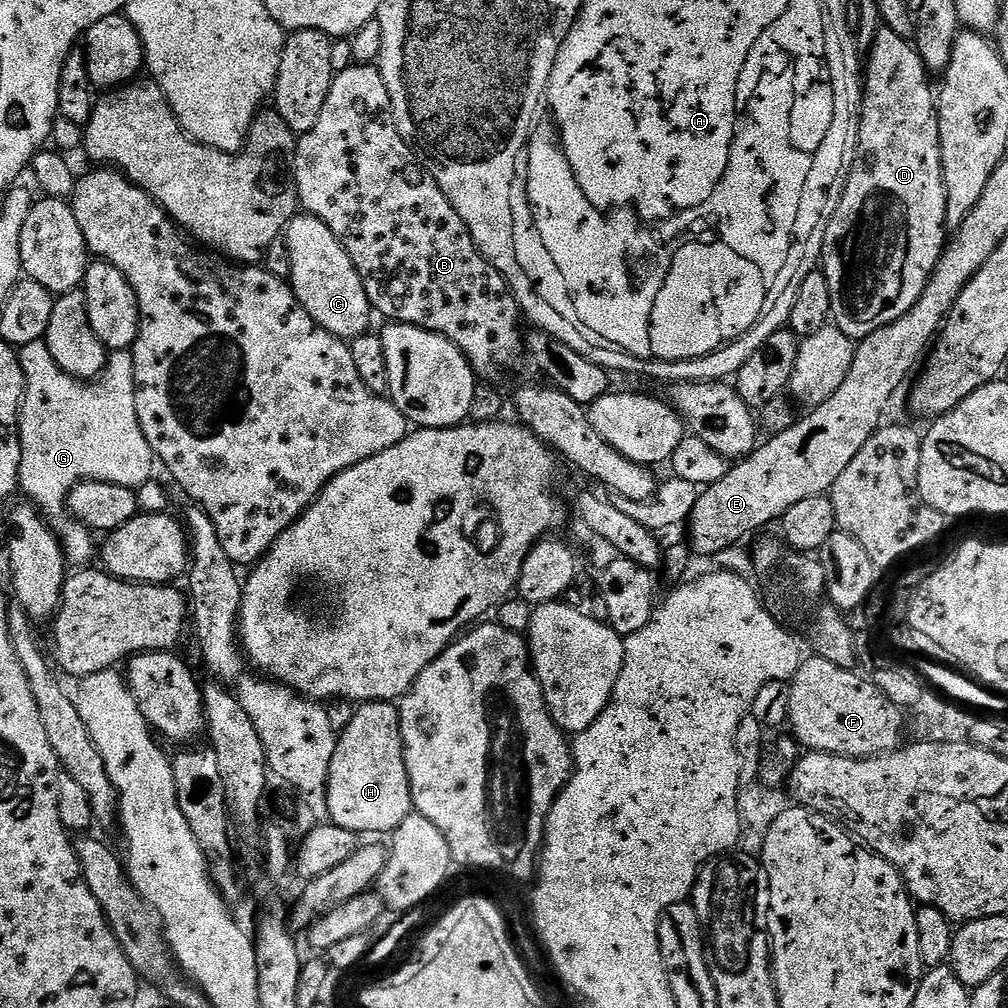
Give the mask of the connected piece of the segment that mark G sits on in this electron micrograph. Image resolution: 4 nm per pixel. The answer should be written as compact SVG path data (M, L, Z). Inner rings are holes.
M35 340L23 345L19 349L18 355L20 365L24 371L24 400L20 404L20 449L22 450L22 458L20 459L20 482L18 488L21 493L25 492L28 495L25 497L35 504L45 517L53 518L52 516L65 515L70 490L73 486L82 483L84 480L101 480L111 484L121 484L135 490L140 485L146 483L147 480L153 479L152 464L154 465L154 457L152 455L152 448L142 434L142 426L138 422L138 414L136 413L136 379L134 378L134 358L131 351L112 352L108 358L108 365L91 382L75 380L73 376L63 372L58 366L58 362L54 362L54 358L43 340Z

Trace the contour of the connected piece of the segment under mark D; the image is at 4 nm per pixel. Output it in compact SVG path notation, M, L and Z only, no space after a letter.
M886 27L877 32L866 60L858 113L859 141L820 248L822 271L830 286L831 323L856 342L902 318L918 302L946 247L940 122L934 88L928 85L930 73L915 47Z

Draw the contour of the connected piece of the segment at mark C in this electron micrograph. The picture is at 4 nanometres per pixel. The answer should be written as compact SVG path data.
M298 214L288 223L286 239L292 263L292 293L306 314L310 314L322 330L342 341L351 342L365 335L371 329L368 327L372 324L374 309L366 298L358 270L354 270L354 262L350 262L350 254L346 254L342 242L330 234L330 226L313 216Z

